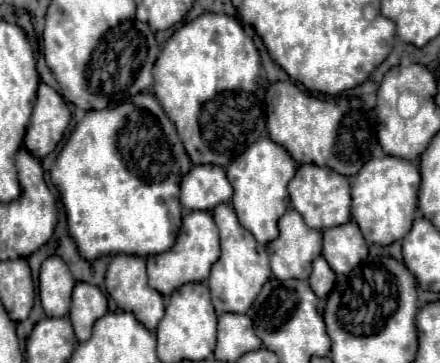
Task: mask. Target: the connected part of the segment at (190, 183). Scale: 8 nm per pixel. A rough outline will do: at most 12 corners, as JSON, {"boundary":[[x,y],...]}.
{"boundary":[[194,166],[180,184],[186,212],[214,210],[234,190],[220,166]]}

